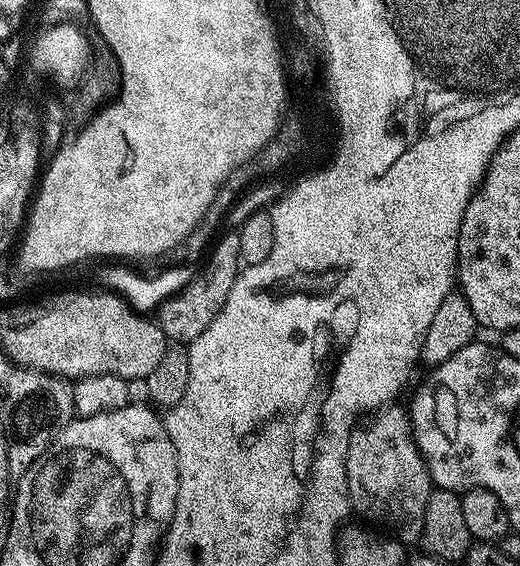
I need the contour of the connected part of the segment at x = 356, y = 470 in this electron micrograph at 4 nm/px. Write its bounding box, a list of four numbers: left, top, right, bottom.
[346,407,434,543]

